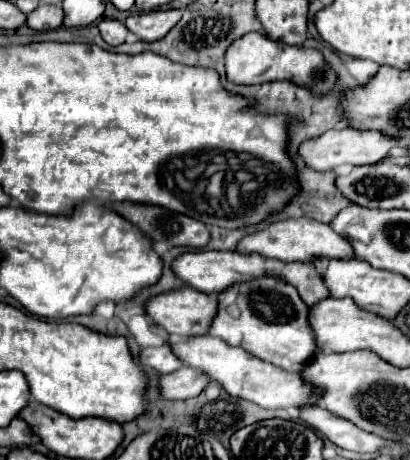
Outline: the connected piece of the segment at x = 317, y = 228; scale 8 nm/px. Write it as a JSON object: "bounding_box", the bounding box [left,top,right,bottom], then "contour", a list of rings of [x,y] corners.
{"bounding_box":[238,218,352,262],"contour":[[[286,218],[278,222],[266,224],[262,230],[254,234],[246,234],[238,244],[238,254],[260,254],[264,258],[274,258],[280,262],[310,262],[314,258],[348,258],[352,256],[352,246],[348,246],[346,238],[340,238],[328,224],[316,222],[312,218]]]}

